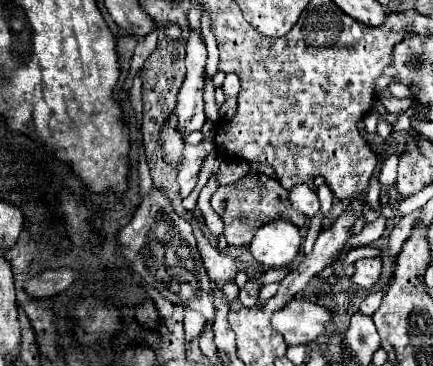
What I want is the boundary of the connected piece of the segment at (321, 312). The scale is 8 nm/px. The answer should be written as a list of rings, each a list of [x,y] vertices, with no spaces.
[[[293,297],[285,307],[275,309],[273,327],[285,337],[287,345],[309,345],[327,333],[331,311],[303,297]]]

